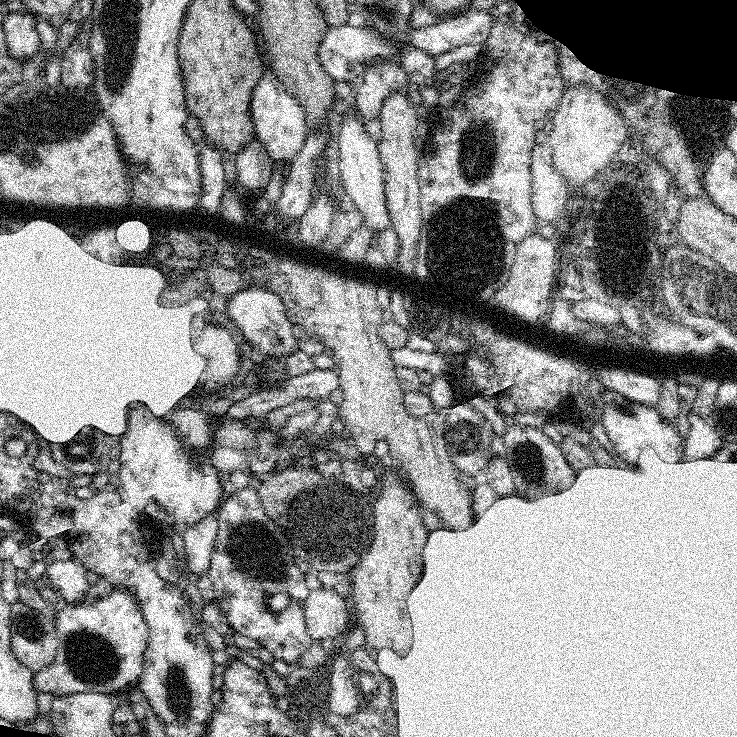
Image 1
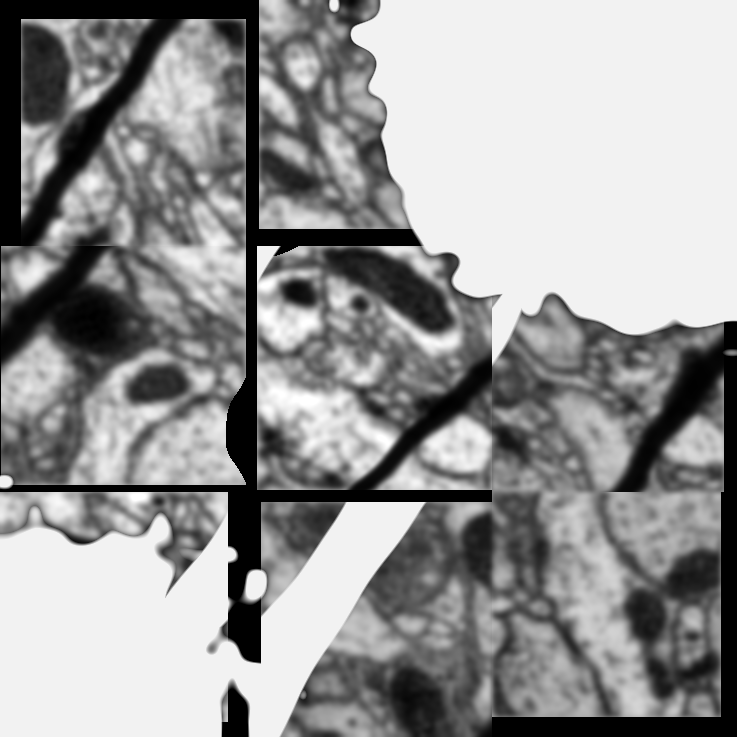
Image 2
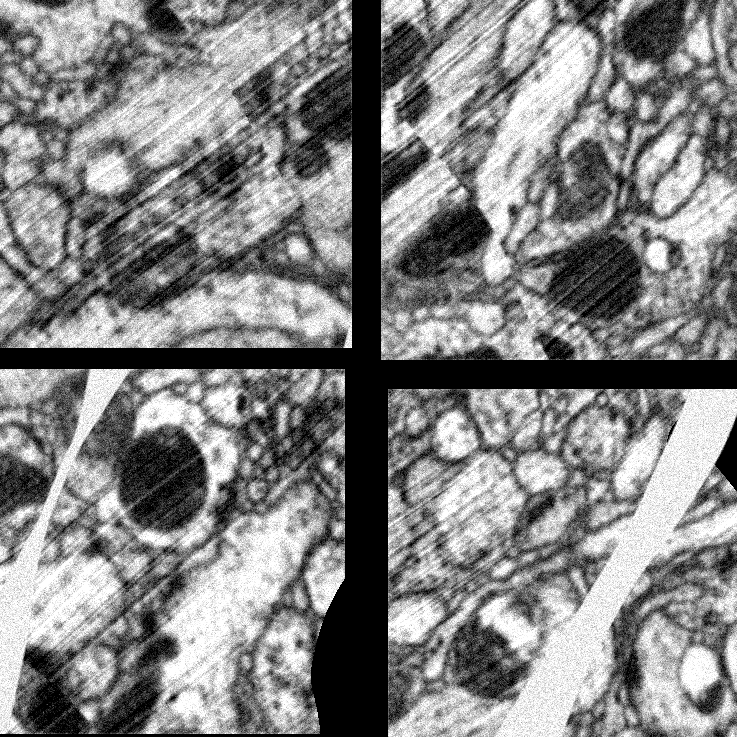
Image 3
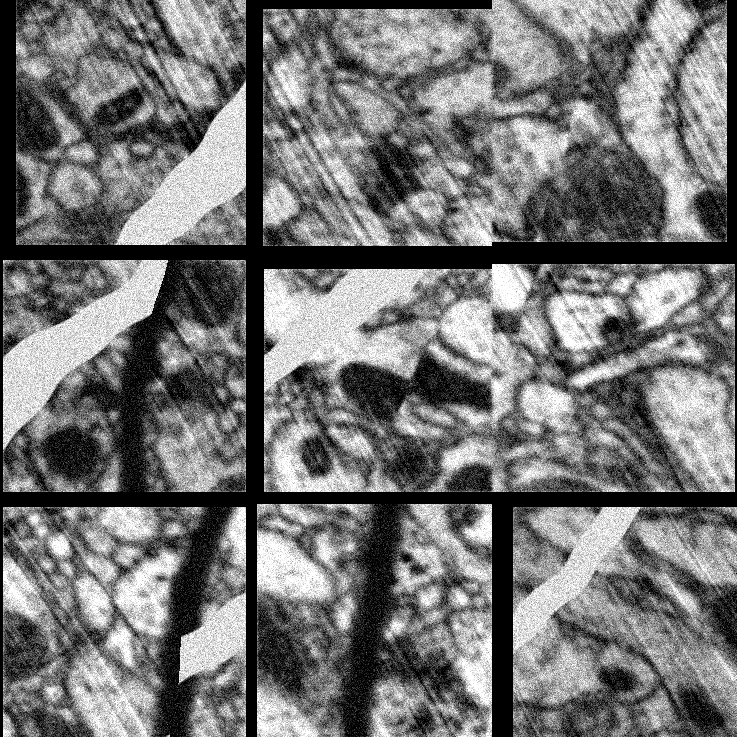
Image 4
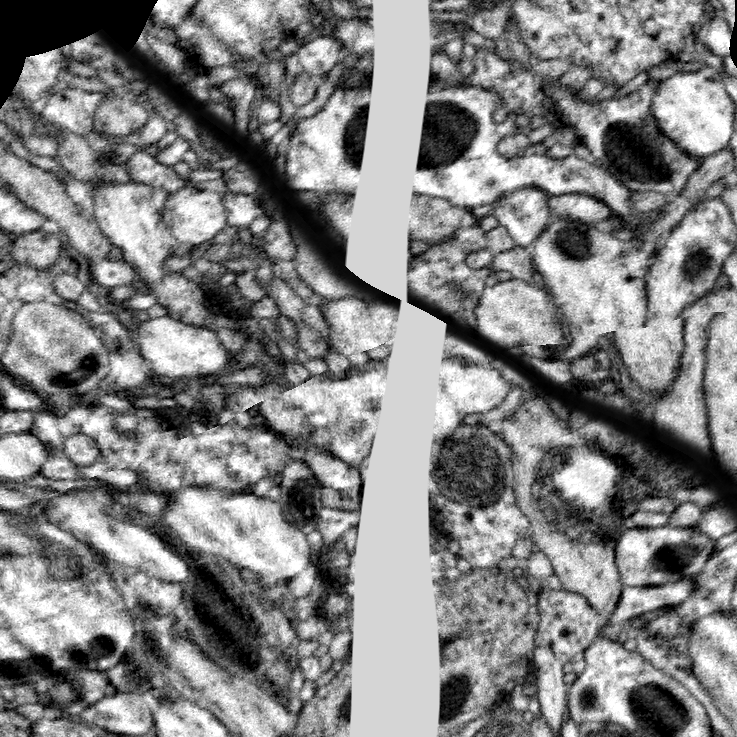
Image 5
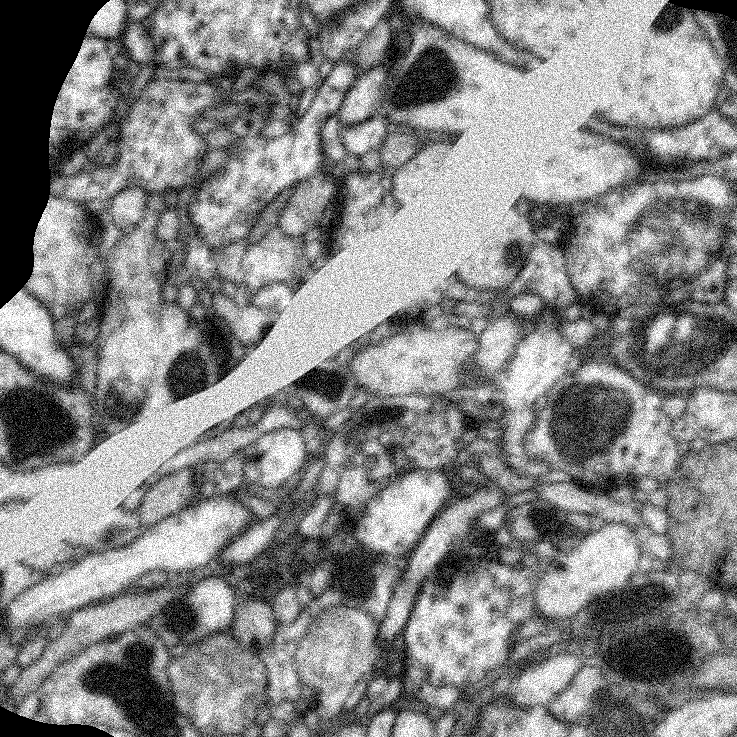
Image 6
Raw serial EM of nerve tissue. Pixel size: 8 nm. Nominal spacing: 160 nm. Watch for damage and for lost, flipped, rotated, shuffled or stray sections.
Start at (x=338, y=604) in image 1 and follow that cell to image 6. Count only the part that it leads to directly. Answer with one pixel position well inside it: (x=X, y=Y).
(x=129, y=206)

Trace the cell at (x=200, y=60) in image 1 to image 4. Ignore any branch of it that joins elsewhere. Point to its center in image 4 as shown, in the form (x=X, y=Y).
(x=687, y=405)

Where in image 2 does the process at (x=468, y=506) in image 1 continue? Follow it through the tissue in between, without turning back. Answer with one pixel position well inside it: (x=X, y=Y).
(x=170, y=58)

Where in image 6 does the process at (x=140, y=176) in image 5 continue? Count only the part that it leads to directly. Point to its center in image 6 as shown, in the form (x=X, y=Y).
(x=220, y=477)

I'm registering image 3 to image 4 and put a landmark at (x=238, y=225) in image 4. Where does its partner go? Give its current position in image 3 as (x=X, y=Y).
(x=573, y=200)

